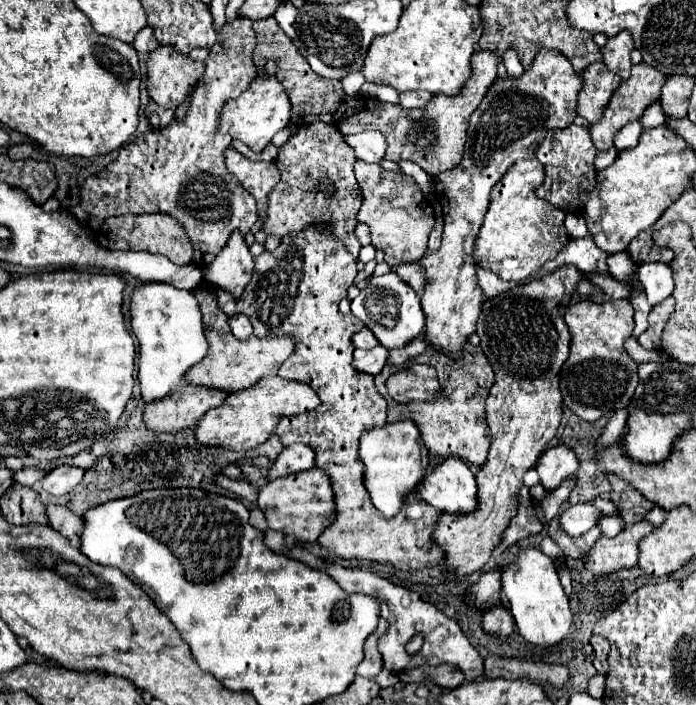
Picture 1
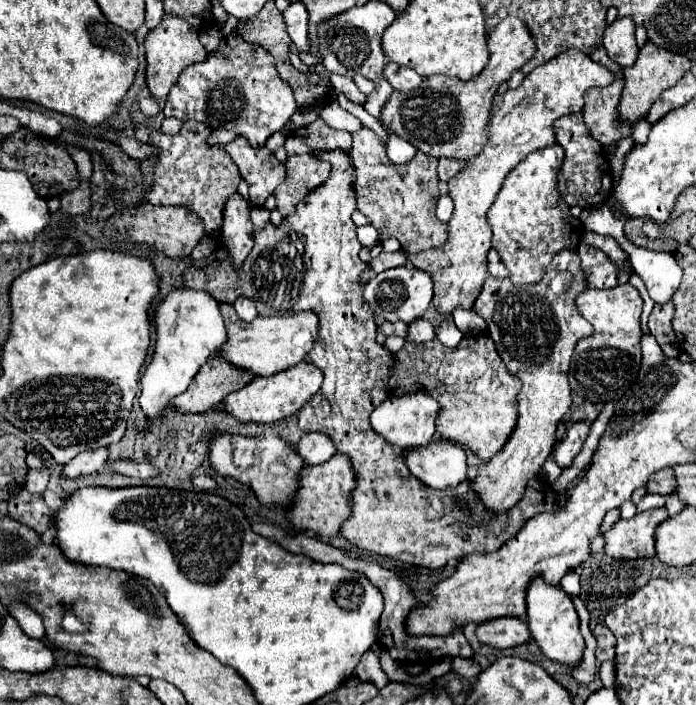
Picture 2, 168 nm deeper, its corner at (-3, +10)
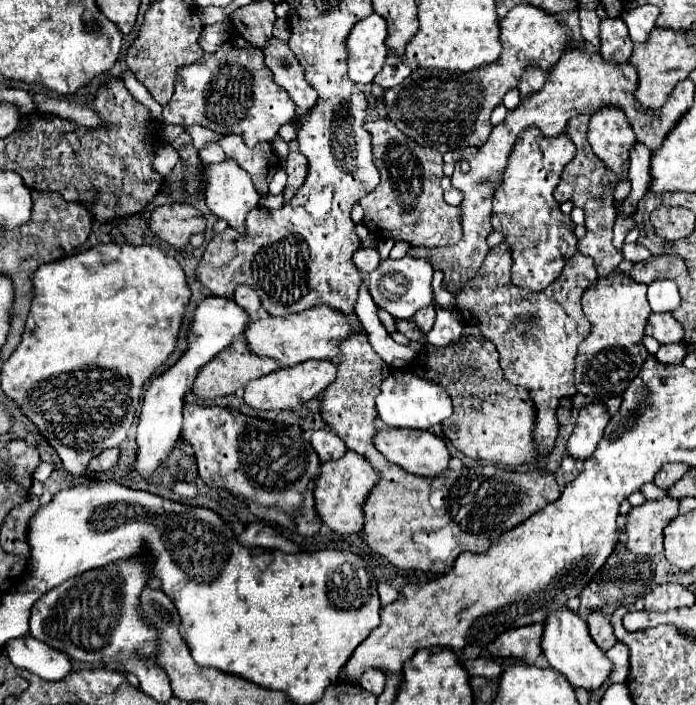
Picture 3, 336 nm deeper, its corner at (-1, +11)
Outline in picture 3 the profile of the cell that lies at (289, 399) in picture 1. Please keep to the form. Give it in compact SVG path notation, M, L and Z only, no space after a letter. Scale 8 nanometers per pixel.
M308 360L298 366L286 366L272 374L252 380L246 386L244 402L258 410L294 410L304 402L310 402L320 392L324 392L336 380L336 362L334 360Z

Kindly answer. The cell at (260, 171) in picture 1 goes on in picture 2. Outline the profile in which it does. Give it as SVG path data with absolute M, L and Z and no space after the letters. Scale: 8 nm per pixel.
M236 137L226 145L226 151L240 169L242 179L250 185L250 203L262 207L266 197L286 179L284 165L266 147L254 149L244 137Z

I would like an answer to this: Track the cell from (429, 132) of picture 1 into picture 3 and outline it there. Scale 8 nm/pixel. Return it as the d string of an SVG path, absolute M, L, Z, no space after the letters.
M518 4L506 14L506 18L500 20L500 40L502 54L498 62L466 74L418 68L402 84L388 88L384 102L390 120L394 120L394 124L406 132L406 136L418 140L418 144L434 146L442 154L466 146L482 146L492 132L492 110L502 104L508 90L518 88L524 70L528 66L536 66L550 72L560 56L572 48L568 28L556 20L554 14L532 4Z

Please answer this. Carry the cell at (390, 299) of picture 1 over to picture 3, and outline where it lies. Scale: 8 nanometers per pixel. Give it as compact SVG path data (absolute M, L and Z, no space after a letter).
M404 256L400 260L392 260L386 258L382 260L382 264L370 272L366 276L366 286L368 292L372 294L374 302L390 312L394 318L402 318L402 320L410 320L420 308L430 306L432 300L432 264L426 258L412 258L412 256Z

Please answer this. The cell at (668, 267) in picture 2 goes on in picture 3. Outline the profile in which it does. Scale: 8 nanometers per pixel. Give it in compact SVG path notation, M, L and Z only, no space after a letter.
M658 280L648 286L648 302L652 312L674 312L680 306L680 294L674 282Z

